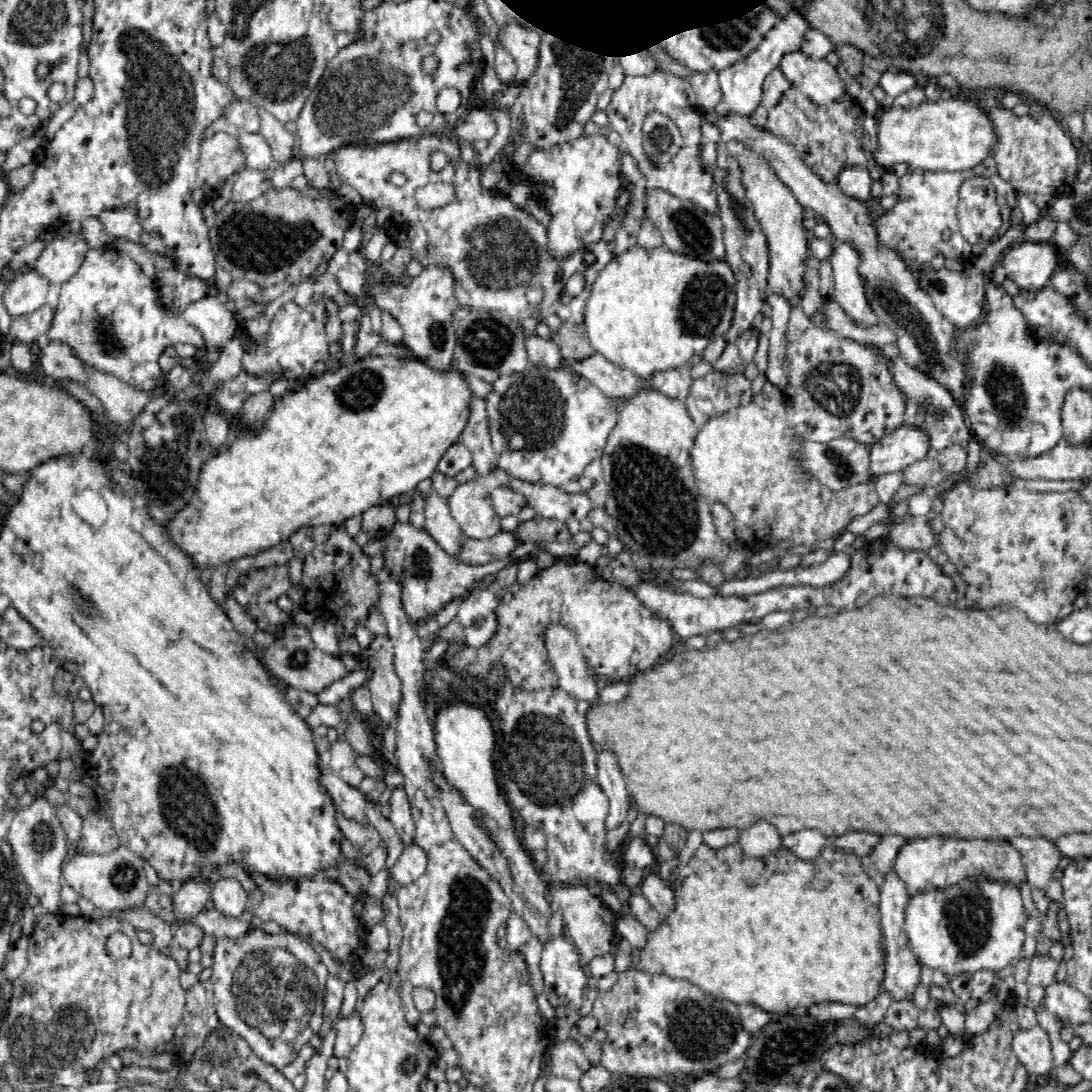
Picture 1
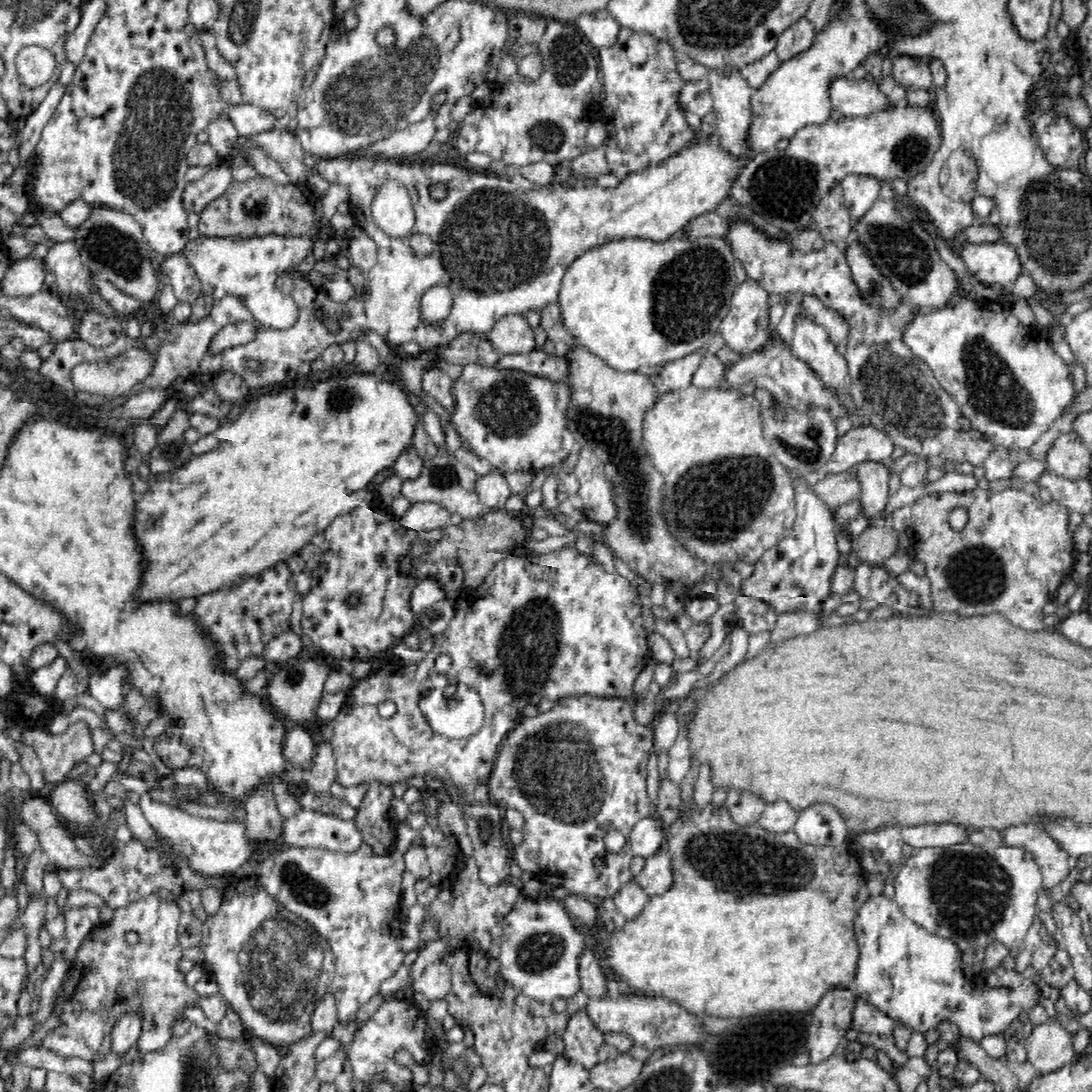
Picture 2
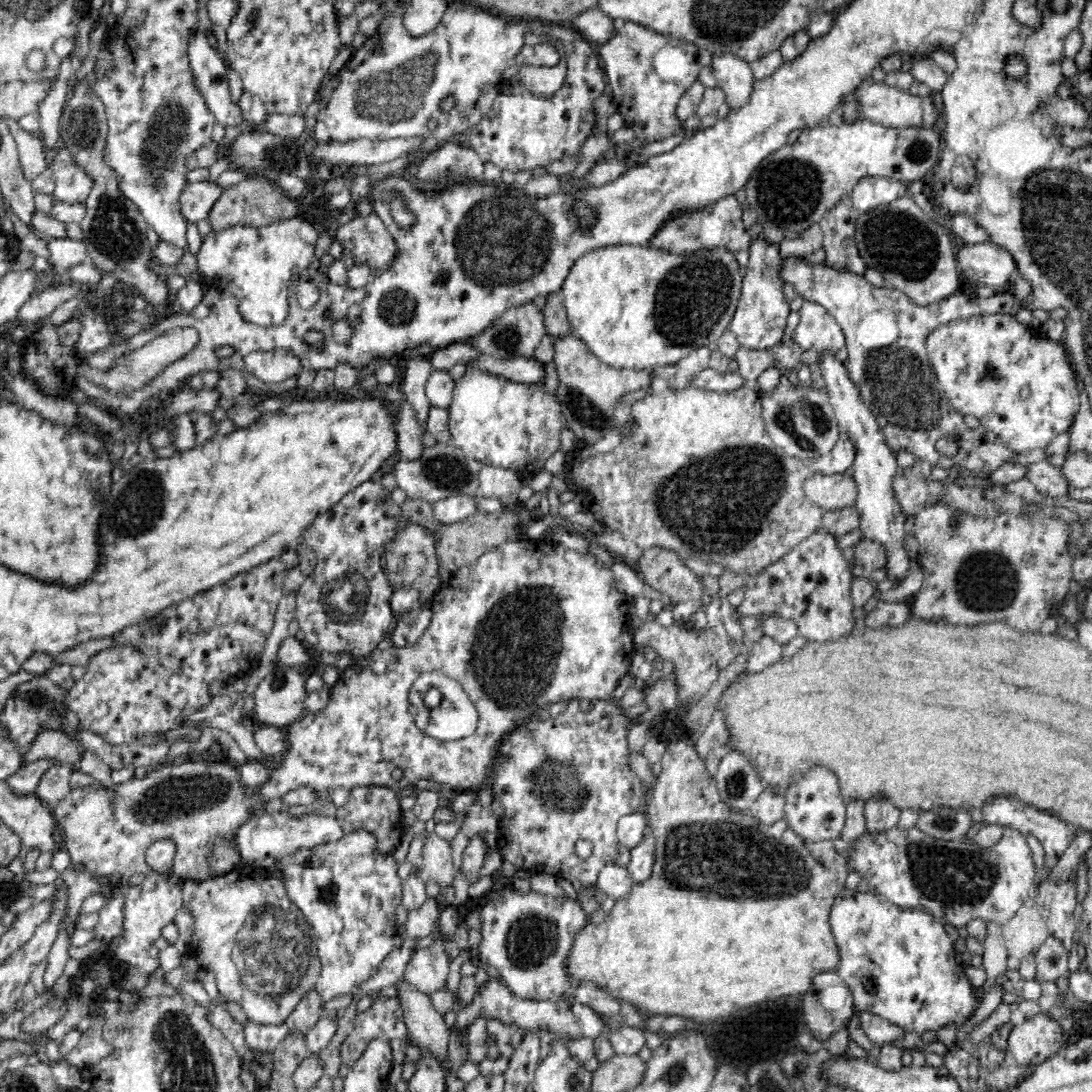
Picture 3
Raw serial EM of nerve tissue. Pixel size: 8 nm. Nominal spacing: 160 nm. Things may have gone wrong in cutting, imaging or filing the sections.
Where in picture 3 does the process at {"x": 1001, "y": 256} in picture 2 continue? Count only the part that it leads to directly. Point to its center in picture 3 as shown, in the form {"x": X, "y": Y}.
{"x": 988, "y": 264}

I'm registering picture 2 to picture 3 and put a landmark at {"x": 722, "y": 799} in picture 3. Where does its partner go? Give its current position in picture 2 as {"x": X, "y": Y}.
{"x": 732, "y": 801}

